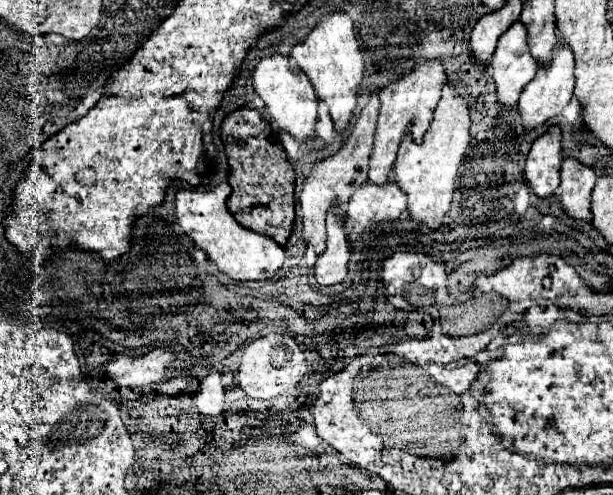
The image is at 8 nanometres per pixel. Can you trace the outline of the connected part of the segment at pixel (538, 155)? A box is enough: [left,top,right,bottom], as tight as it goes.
[525,125,561,197]

